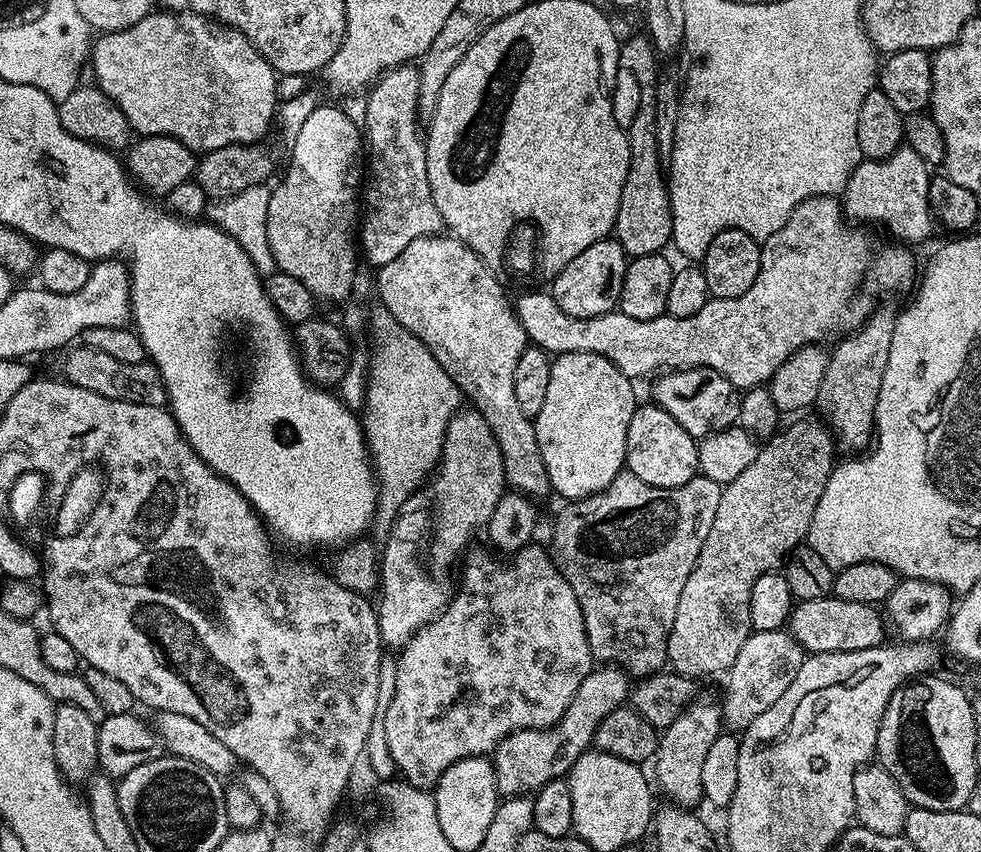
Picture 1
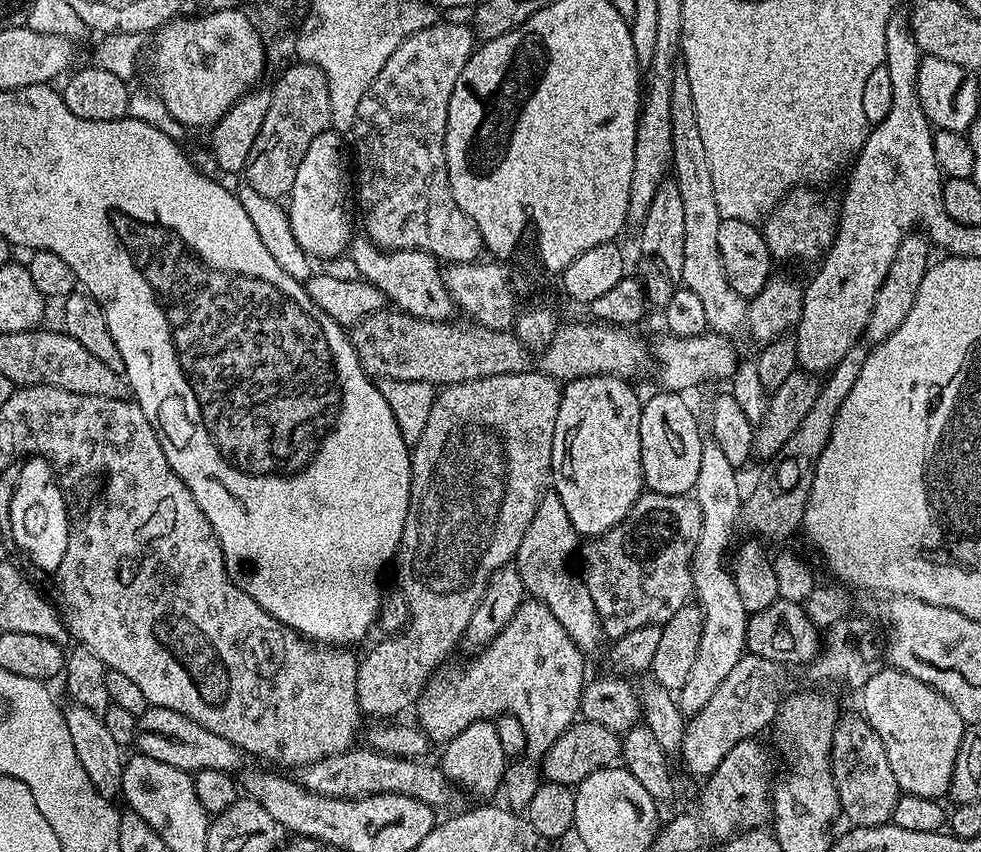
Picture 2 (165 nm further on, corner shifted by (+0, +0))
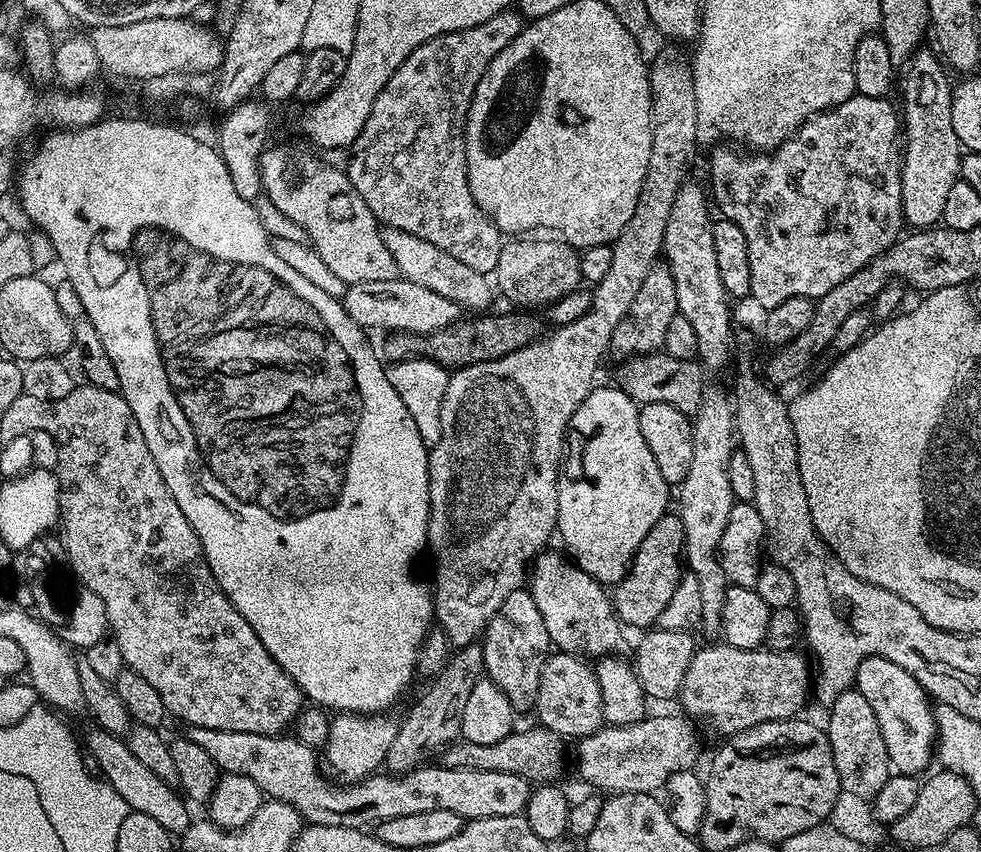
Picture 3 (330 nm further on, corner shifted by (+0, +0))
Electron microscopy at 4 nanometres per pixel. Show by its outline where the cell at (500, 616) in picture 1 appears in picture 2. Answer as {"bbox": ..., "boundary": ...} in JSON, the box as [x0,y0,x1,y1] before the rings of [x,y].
{"bbox":[414,598,586,762],"boundary":[[[528,598],[505,629],[471,658],[473,660],[465,668],[444,666],[428,679],[424,693],[414,705],[414,720],[420,731],[428,735],[433,745],[443,746],[451,737],[462,734],[466,726],[476,721],[496,719],[500,715],[496,708],[500,708],[504,714],[518,718],[518,722],[522,722],[527,759],[532,762],[543,761],[550,746],[554,746],[554,742],[558,742],[558,738],[562,738],[564,731],[576,723],[580,716],[580,699],[586,683],[585,653],[581,652],[574,638],[562,626],[562,622],[541,600]]]}

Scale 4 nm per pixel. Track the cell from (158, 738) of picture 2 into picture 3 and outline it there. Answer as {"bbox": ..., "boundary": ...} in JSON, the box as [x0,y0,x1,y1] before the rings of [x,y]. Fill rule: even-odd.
{"bbox":[186,726,533,830],"boundary":[[[191,726],[186,735],[190,742],[202,746],[202,750],[214,758],[221,773],[254,778],[254,783],[264,791],[265,797],[294,806],[294,810],[298,810],[308,824],[364,830],[379,824],[381,820],[402,818],[402,814],[423,814],[426,810],[451,810],[465,822],[478,818],[506,818],[523,813],[533,789],[529,780],[518,774],[443,766],[419,766],[399,774],[373,774],[355,782],[331,784],[320,773],[321,761],[317,749],[304,745],[295,735],[246,734],[246,730],[218,730],[206,726]],[[312,796],[316,800],[328,800],[328,812],[312,808]]]}

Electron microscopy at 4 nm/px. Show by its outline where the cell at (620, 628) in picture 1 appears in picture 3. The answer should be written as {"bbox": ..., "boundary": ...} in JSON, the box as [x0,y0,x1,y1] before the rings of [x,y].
{"bbox":[610,514,684,630],"boundary":[[[665,514],[658,518],[658,522],[654,522],[646,538],[642,538],[642,546],[638,546],[627,574],[615,585],[610,596],[617,616],[629,629],[632,627],[648,630],[655,625],[658,614],[662,614],[666,602],[670,602],[674,595],[674,586],[678,586],[680,581],[683,554],[684,527],[680,517],[676,514]]]}

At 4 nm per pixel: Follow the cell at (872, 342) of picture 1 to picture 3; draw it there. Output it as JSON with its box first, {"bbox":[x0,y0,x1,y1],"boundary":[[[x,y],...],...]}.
{"bbox":[898,46,962,230],"boundary":[[[924,46],[912,53],[902,65],[902,71],[898,76],[898,92],[900,88],[900,96],[904,99],[904,108],[902,104],[902,163],[900,166],[900,173],[902,174],[902,210],[904,211],[904,223],[909,229],[923,230],[939,225],[944,218],[944,211],[946,210],[946,197],[949,191],[954,187],[954,182],[960,179],[960,157],[962,149],[958,142],[958,134],[954,134],[954,121],[950,119],[950,102],[952,101],[952,90],[954,87],[953,81],[948,81],[949,73],[946,71],[945,65],[942,63],[941,57],[937,55],[931,47]]]}

